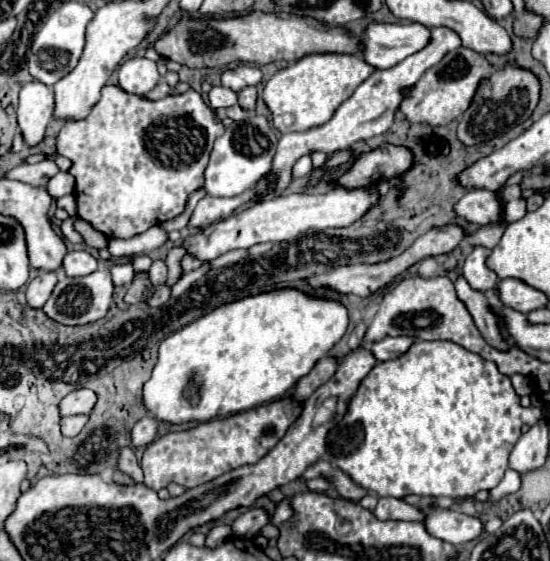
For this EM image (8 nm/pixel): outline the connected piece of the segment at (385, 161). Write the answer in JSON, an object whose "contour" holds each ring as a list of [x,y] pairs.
{"contour":[[[381,144],[377,150],[361,154],[355,164],[339,176],[339,182],[345,188],[355,188],[355,184],[371,184],[371,180],[383,180],[397,174],[403,174],[411,166],[411,156],[407,156],[407,148]]]}

